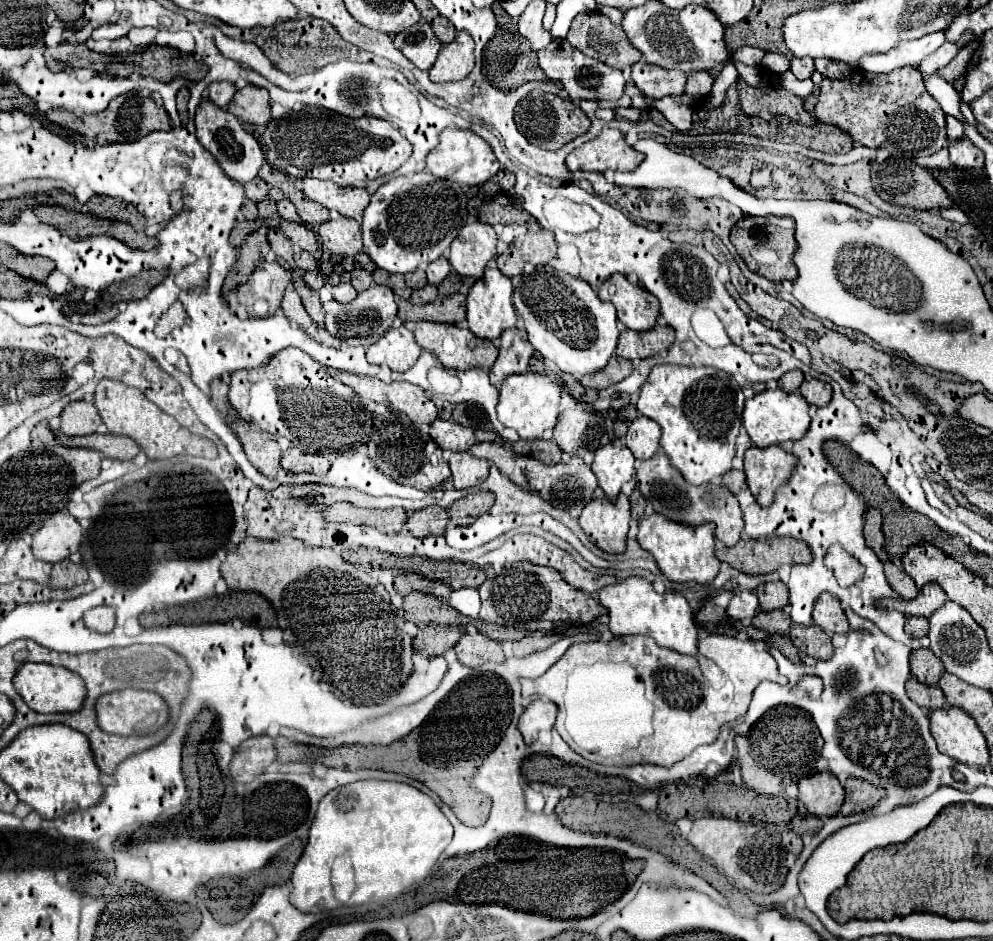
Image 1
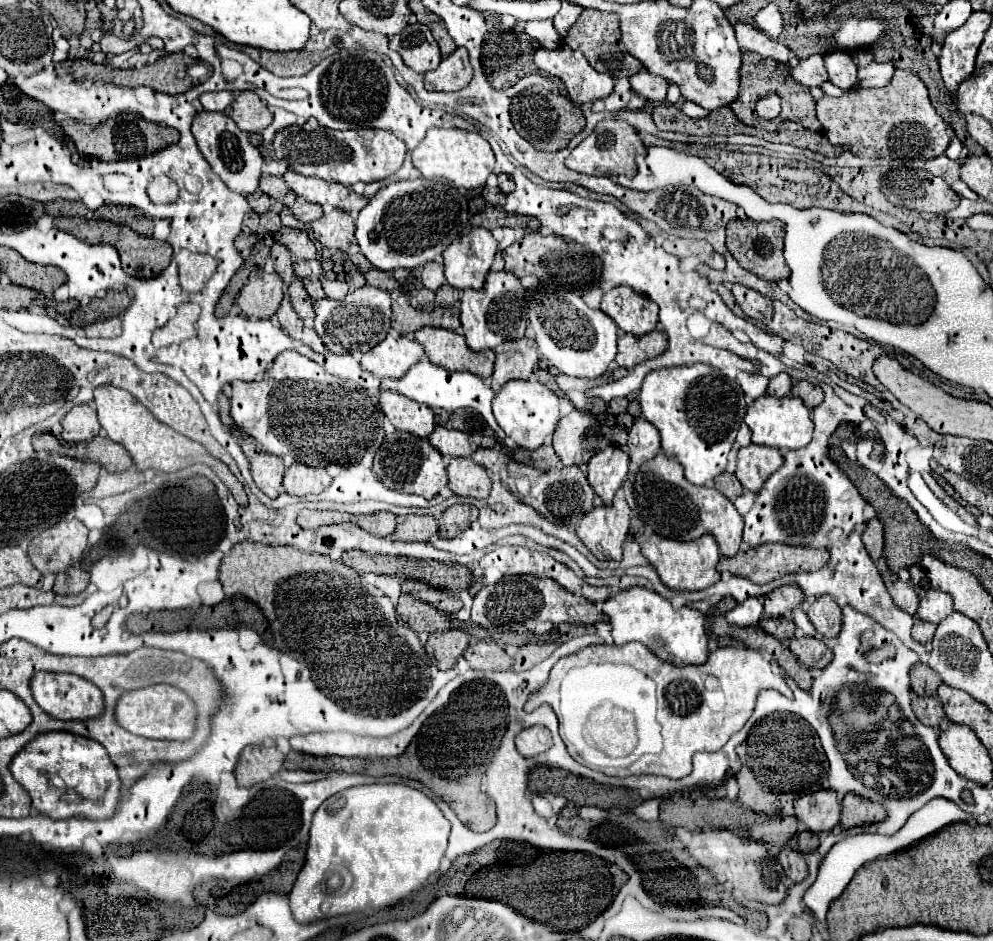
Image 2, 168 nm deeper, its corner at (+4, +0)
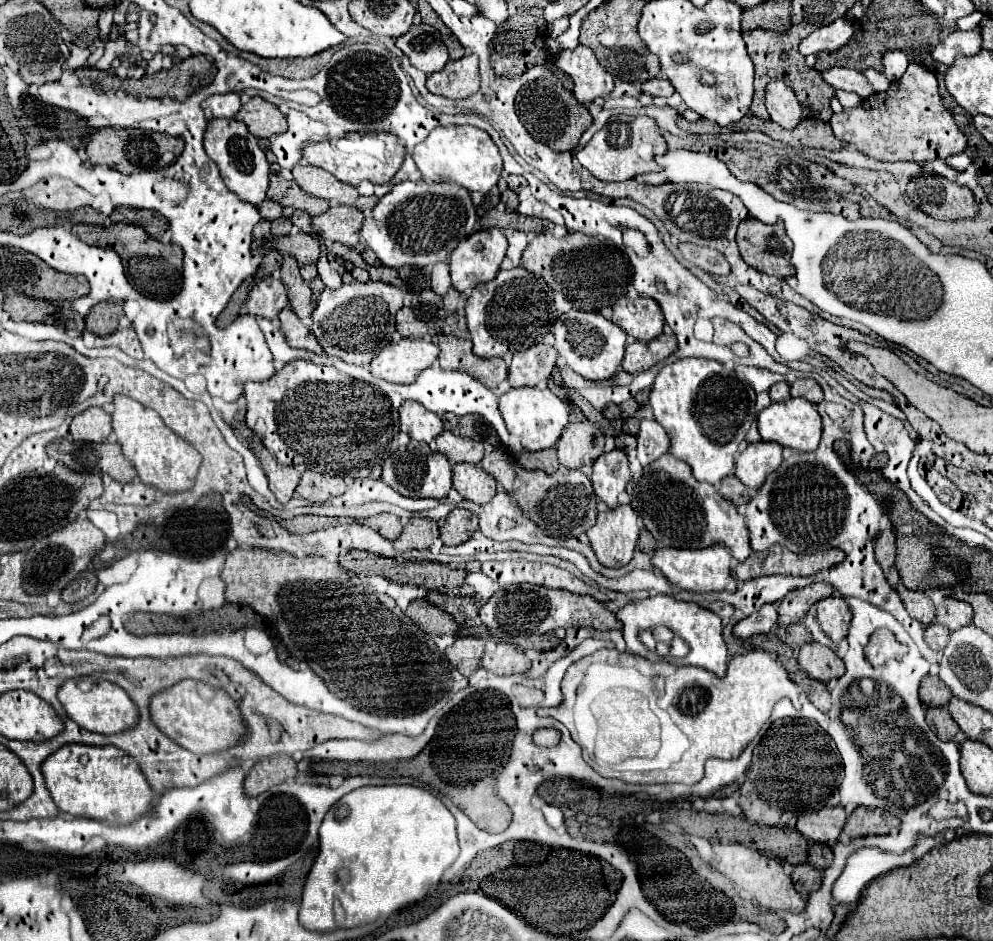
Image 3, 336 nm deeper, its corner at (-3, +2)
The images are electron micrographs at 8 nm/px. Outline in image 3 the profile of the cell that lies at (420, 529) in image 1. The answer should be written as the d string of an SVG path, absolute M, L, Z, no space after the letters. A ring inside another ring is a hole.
M411 519L403 533L393 541L393 547L397 551L409 551L409 549L429 549L431 543L439 537L437 521L431 519Z

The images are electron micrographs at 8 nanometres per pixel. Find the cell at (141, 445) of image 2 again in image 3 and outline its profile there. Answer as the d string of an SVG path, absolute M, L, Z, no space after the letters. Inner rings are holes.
M117 395L113 405L115 405L113 433L117 437L117 443L123 449L123 455L135 465L139 479L145 485L155 487L163 493L189 491L193 487L193 481L195 481L199 465L201 465L201 457L199 457L197 449L193 445L189 445L187 441L183 441L181 437L177 437L155 411L143 407L135 399Z

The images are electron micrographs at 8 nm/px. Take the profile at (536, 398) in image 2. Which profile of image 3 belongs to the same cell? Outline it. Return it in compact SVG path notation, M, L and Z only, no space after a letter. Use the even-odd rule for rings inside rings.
M521 387L511 389L509 393L501 395L499 411L505 419L505 425L511 435L521 439L521 445L527 451L541 451L555 447L563 429L569 425L569 405L561 401L549 387Z

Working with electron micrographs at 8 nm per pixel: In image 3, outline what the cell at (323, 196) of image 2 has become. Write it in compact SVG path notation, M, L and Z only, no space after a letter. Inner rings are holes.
M295 165L293 177L305 193L327 200L330 203L329 207L349 205L364 212L372 210L379 201L376 196L359 195L355 187L341 183L331 173L319 169L319 167L313 167L313 165Z

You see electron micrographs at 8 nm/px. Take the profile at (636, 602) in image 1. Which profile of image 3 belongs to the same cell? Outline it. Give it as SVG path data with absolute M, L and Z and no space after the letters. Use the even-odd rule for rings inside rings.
M653 595L653 597L641 599L637 603L625 605L623 609L617 611L617 619L623 623L623 637L625 637L627 649L631 653L641 655L649 661L659 661L661 657L647 651L645 645L639 641L639 631L665 625L667 629L673 631L673 635L681 637L689 645L689 653L685 657L673 659L675 665L695 665L695 667L701 667L701 669L715 673L717 677L725 677L725 673L727 673L727 645L725 645L723 633L721 633L721 629L723 629L721 619L713 611L707 611L695 603L677 601L671 595Z

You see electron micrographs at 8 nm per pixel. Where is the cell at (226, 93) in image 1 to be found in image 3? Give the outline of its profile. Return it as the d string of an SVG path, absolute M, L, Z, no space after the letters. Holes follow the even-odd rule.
M223 93L223 95L211 95L209 99L203 101L203 109L209 109L211 117L223 117L231 119L235 113L241 109L241 99L237 93Z

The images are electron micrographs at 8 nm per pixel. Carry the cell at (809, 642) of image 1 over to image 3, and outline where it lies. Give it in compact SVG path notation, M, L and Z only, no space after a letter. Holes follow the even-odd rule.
M807 643L799 651L799 669L817 681L827 683L829 679L837 679L845 673L845 663L839 659L829 647L823 647L819 643Z

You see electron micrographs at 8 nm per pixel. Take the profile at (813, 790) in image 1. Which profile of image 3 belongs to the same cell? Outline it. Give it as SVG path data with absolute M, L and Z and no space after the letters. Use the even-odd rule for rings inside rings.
M823 807L815 813L803 813L797 819L797 831L807 839L821 845L833 845L839 839L847 821L843 807Z

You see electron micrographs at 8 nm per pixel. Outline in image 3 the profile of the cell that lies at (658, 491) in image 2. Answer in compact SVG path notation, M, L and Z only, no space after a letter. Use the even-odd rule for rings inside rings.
M665 453L651 465L643 467L641 473L633 475L627 485L627 493L631 497L631 507L661 547L703 549L717 543L729 549L737 561L745 561L753 553L745 517L737 511L737 507L723 499L713 485L697 481L691 469L671 453Z

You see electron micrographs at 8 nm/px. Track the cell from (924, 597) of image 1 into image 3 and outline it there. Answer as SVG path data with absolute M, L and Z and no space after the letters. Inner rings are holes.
M949 599L945 607L937 609L937 623L945 625L949 631L955 631L963 625L969 625L973 621L973 607L965 601Z

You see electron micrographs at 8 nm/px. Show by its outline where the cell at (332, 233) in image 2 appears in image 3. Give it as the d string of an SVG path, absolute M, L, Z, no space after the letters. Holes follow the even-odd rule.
M349 205L329 207L323 215L313 217L313 233L329 241L339 241L347 247L359 243L359 231L363 225L363 213Z

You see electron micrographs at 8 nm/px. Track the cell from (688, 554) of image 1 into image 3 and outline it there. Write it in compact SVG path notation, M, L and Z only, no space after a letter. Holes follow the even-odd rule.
M711 545L705 549L657 549L651 557L651 563L669 579L671 585L695 591L695 593L711 593L711 591L735 591L737 581L731 577L731 555L723 545Z

